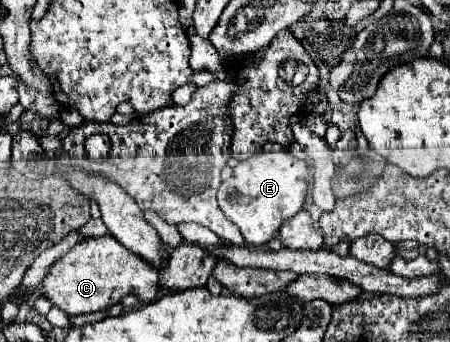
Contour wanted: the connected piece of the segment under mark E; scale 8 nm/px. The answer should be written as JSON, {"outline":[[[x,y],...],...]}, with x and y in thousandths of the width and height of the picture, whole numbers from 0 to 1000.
{"outline":[[[600,424],[587,447],[569,447],[529,477],[520,518],[498,529],[484,553],[484,599],[498,629],[533,664],[547,711],[578,722],[609,693],[627,646],[644,640],[676,605],[684,541],[689,482],[676,465],[658,465],[636,430]]]}

